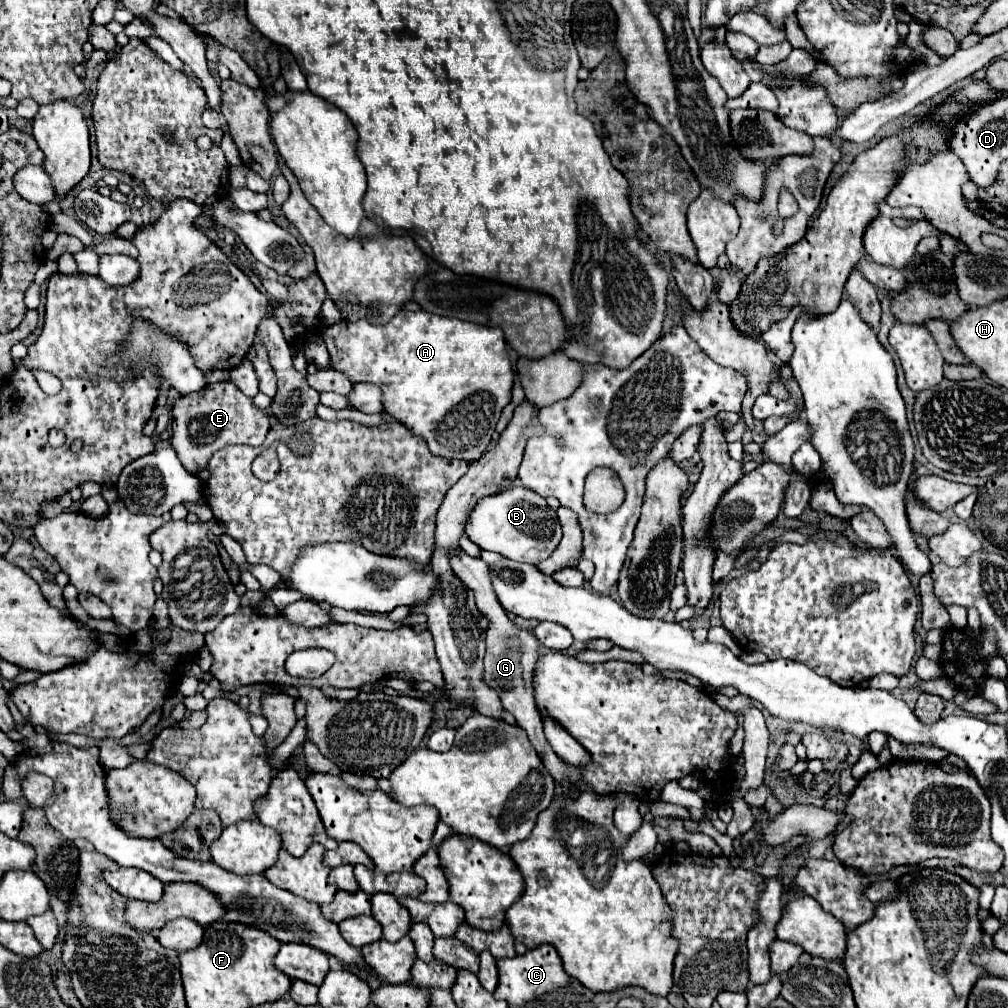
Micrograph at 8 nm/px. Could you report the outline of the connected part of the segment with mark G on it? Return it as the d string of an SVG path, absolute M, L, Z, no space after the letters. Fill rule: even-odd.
M461 550L461 554L457 554L457 558L453 558L453 572L473 590L475 594L475 602L479 612L489 620L489 628L487 628L487 654L485 654L485 684L491 686L491 690L495 690L501 698L501 704L507 712L511 712L517 718L517 724L521 728L527 730L529 740L533 744L533 748L537 750L537 754L541 756L545 768L549 770L549 774L561 782L563 778L573 780L579 790L591 790L583 780L577 768L565 764L561 758L557 758L557 754L553 752L553 748L549 746L545 734L543 734L543 720L541 714L535 706L535 694L533 694L533 670L539 658L539 640L535 638L533 632L519 628L515 622L511 622L505 614L505 610L497 604L497 598L493 594L491 582L489 582L489 568L481 558L471 558L469 554L465 554Z

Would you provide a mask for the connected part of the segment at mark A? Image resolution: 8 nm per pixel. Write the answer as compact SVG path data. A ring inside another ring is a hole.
M401 310L383 326L373 326L367 320L341 320L325 328L323 342L329 350L331 370L349 376L351 382L371 382L379 386L385 412L411 430L411 434L425 438L431 454L437 454L439 458L473 462L479 460L485 450L489 450L495 424L501 416L501 410L511 402L513 388L513 366L501 328L477 326L473 322L443 318L423 310ZM465 398L467 406L459 406Z

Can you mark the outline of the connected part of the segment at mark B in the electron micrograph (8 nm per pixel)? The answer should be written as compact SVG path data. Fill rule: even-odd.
M511 486L493 498L483 498L477 502L473 514L469 514L465 536L481 550L497 552L515 562L539 564L547 560L559 546L561 524L557 520L557 512L547 506L543 496L523 486Z

